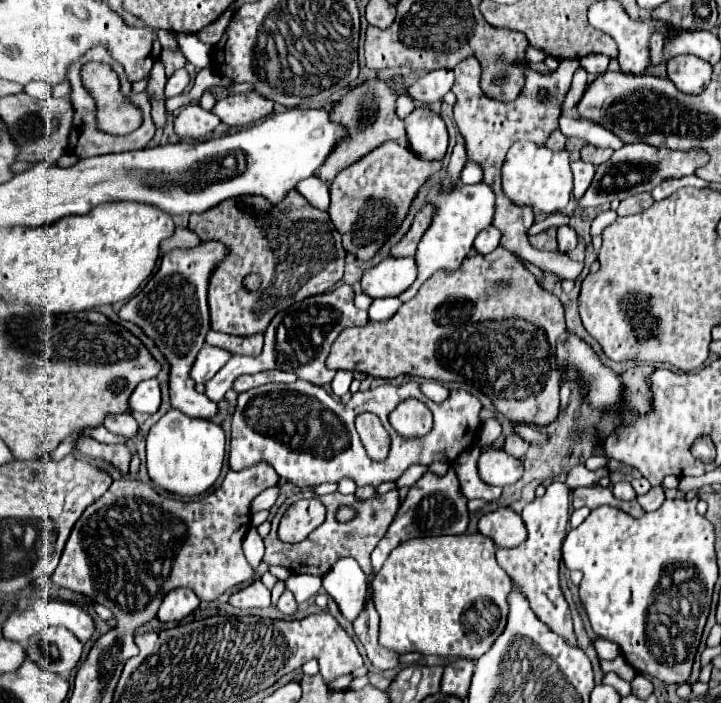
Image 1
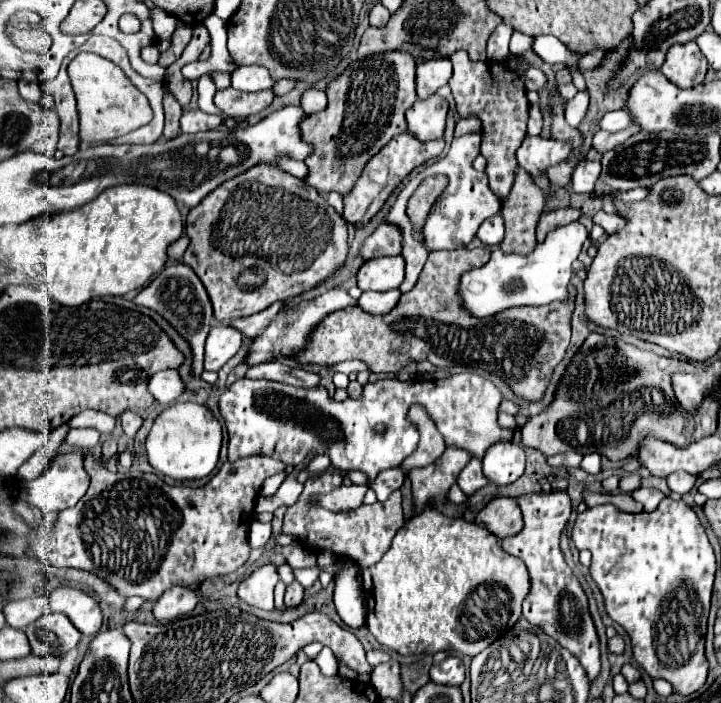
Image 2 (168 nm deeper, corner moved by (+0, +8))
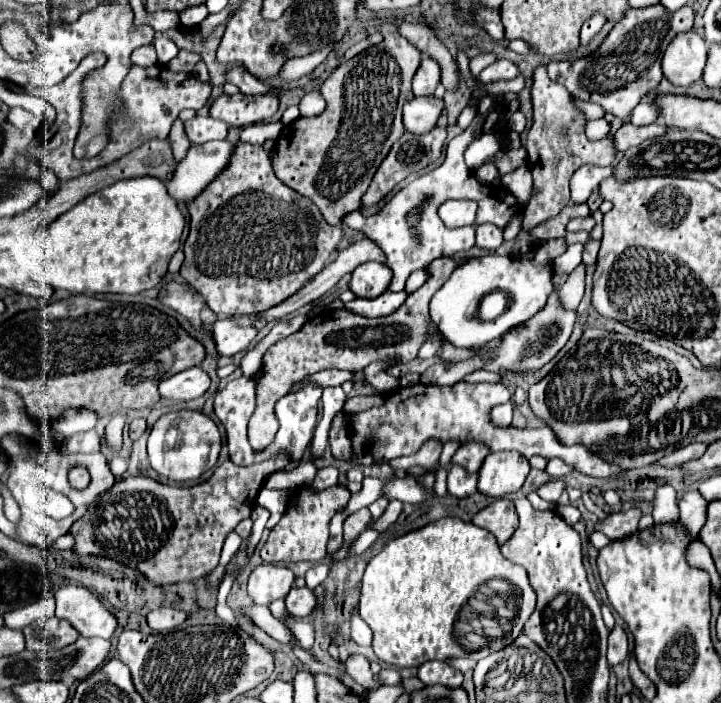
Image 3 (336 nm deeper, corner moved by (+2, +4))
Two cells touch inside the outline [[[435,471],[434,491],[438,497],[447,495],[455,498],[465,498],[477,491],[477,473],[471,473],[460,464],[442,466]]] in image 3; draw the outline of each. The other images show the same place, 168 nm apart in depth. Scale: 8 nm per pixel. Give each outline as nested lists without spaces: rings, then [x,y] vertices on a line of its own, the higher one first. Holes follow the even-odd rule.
[[[460,464],[447,466],[447,491],[448,495],[455,498],[465,498],[477,491],[477,473],[471,473]]]
[[[442,466],[435,471],[435,487],[434,491],[438,497],[445,497],[448,495],[447,491],[447,466]]]

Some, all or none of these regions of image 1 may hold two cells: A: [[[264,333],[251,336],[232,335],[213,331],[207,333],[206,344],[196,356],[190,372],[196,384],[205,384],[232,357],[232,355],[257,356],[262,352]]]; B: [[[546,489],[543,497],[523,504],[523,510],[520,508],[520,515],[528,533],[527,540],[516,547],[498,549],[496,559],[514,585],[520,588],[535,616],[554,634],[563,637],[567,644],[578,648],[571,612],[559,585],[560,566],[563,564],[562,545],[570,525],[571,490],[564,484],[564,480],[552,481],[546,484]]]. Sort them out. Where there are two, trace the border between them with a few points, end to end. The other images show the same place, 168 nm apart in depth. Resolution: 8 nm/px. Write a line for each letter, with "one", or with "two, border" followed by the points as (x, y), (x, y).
A: two, border (206, 344), (211, 343), (218, 347), (223, 347), (231, 355)
B: one

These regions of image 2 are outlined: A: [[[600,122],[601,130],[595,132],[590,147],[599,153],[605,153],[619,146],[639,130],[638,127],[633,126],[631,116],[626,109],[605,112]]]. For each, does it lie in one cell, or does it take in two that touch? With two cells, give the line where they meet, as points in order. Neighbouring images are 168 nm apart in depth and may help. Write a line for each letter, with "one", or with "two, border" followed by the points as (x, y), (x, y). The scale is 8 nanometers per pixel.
A: two, border (632, 126), (630, 125), (615, 132), (601, 130)

